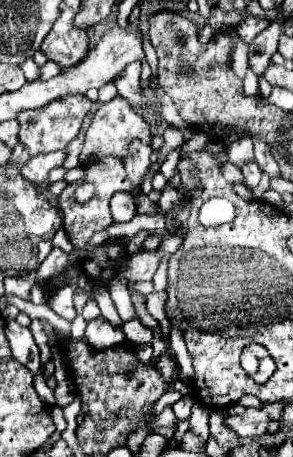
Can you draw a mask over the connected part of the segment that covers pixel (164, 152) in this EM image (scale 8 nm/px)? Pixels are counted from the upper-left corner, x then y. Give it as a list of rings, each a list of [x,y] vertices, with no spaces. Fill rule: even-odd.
[[[169,126],[169,128],[165,130],[165,134],[163,134],[163,146],[161,146],[159,152],[157,152],[157,162],[155,162],[155,164],[161,164],[161,162],[169,156],[169,152],[173,152],[175,148],[181,146],[183,140],[185,140],[185,138],[183,138],[181,130],[177,130],[175,126]]]

